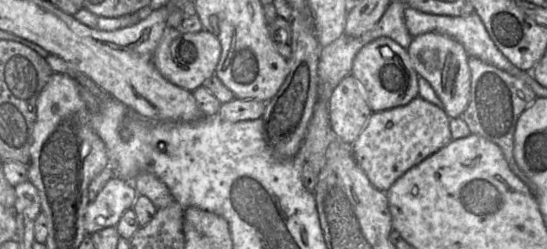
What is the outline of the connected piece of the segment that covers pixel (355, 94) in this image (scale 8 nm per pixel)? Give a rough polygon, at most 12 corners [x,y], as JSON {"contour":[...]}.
{"contour":[[344,77],[328,102],[330,125],[352,145],[373,113],[359,81]]}

